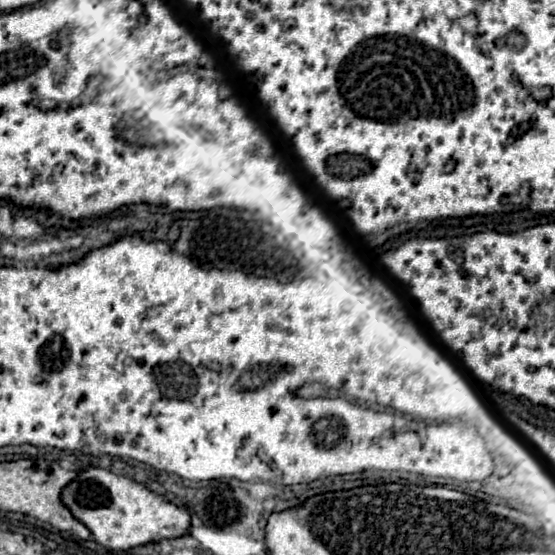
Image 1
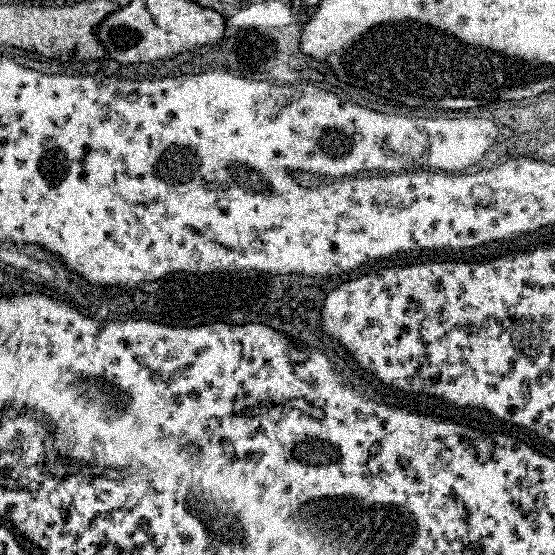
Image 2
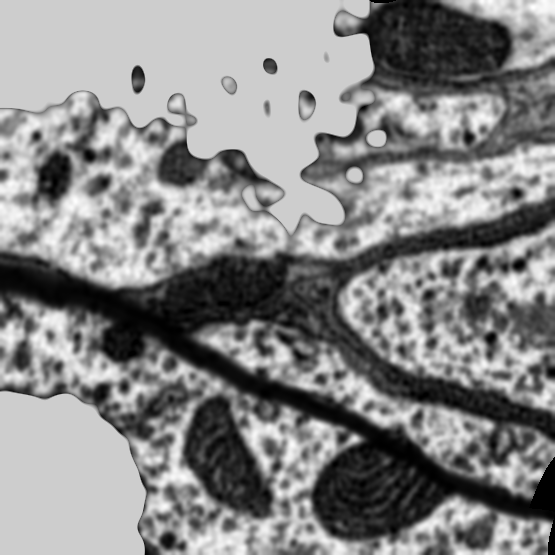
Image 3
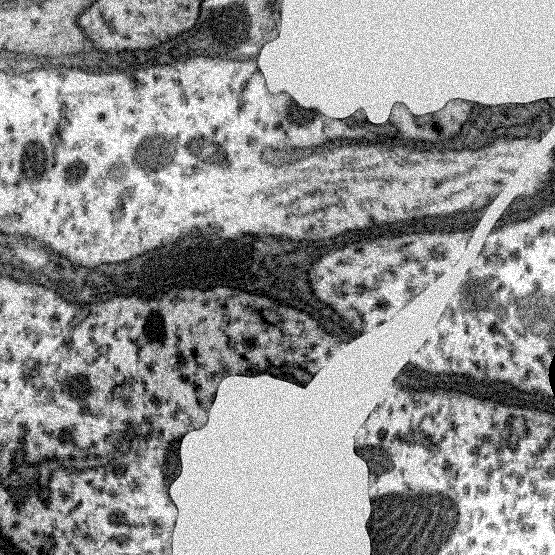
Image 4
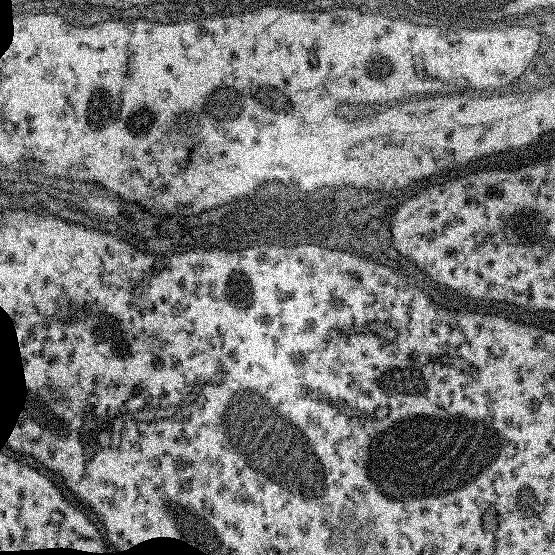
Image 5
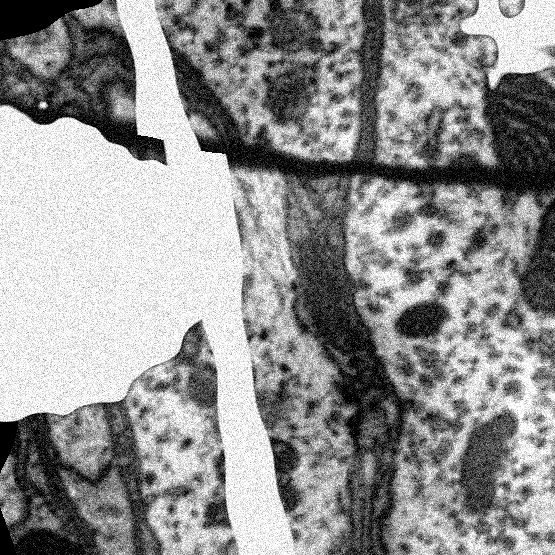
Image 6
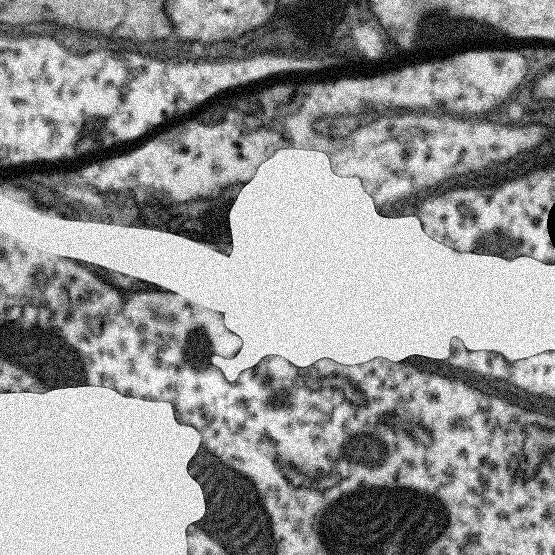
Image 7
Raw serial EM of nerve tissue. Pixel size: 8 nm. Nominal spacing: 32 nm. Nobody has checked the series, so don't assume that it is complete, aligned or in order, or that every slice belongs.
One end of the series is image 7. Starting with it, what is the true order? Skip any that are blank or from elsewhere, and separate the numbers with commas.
7, 6, 5, 4, 3, 2, 1

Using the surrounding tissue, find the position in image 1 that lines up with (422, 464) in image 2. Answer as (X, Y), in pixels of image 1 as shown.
(467, 169)

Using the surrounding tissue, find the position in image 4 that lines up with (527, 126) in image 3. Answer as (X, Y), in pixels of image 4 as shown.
(501, 119)

